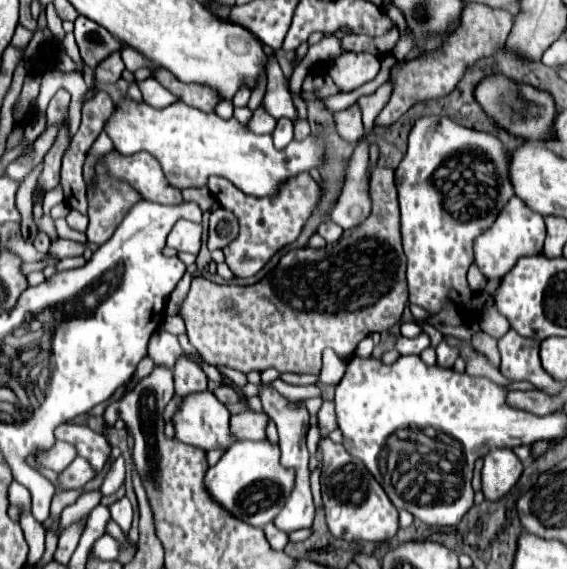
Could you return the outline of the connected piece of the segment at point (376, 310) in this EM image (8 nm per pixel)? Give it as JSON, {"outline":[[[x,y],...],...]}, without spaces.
{"outline":[[[376,168],[370,176],[368,188],[372,200],[370,216],[352,230],[344,230],[336,244],[320,250],[300,248],[286,252],[278,266],[260,282],[252,286],[214,284],[202,276],[192,278],[186,298],[180,302],[178,316],[182,316],[188,340],[198,354],[212,366],[228,366],[240,372],[276,368],[278,372],[318,374],[322,368],[324,348],[332,348],[340,360],[348,362],[360,340],[370,332],[386,332],[392,328],[408,302],[406,286],[406,256],[400,244],[400,210],[396,200],[394,170]]]}

